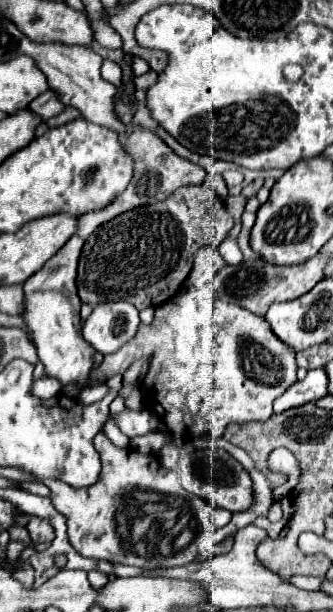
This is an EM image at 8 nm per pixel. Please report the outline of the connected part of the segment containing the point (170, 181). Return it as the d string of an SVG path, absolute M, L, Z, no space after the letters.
M136 129L124 143L124 151L134 159L134 173L132 179L126 187L126 191L122 195L118 195L116 201L112 201L110 205L106 205L104 209L86 213L80 217L80 229L78 235L86 237L92 235L92 231L96 231L96 227L100 227L102 223L118 217L120 213L126 213L128 209L134 209L138 205L146 205L152 201L164 201L170 193L174 193L178 187L182 185L192 185L192 183L204 183L206 171L194 163L190 163L188 159L178 157L158 135L154 135L152 131L142 131Z

